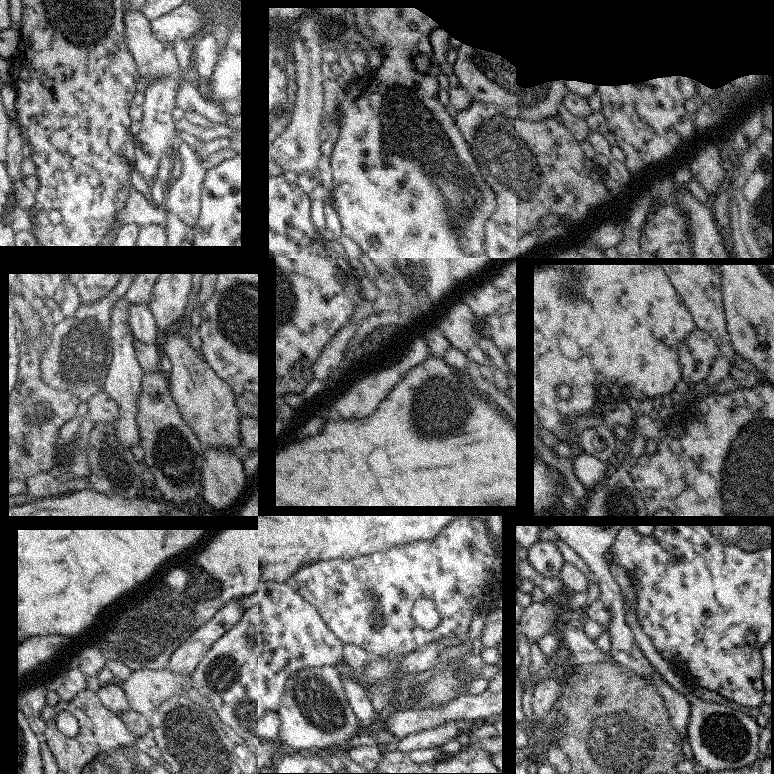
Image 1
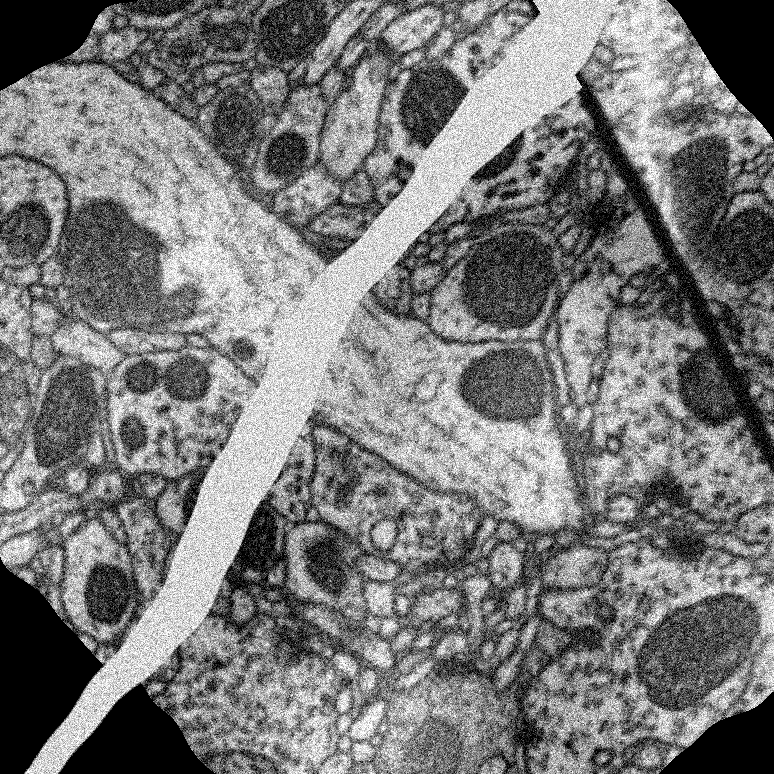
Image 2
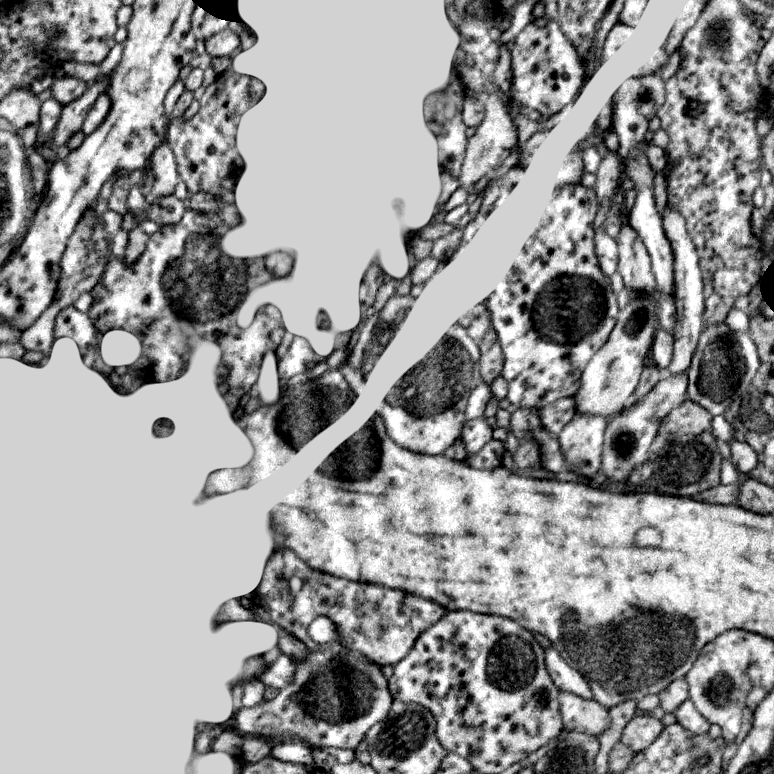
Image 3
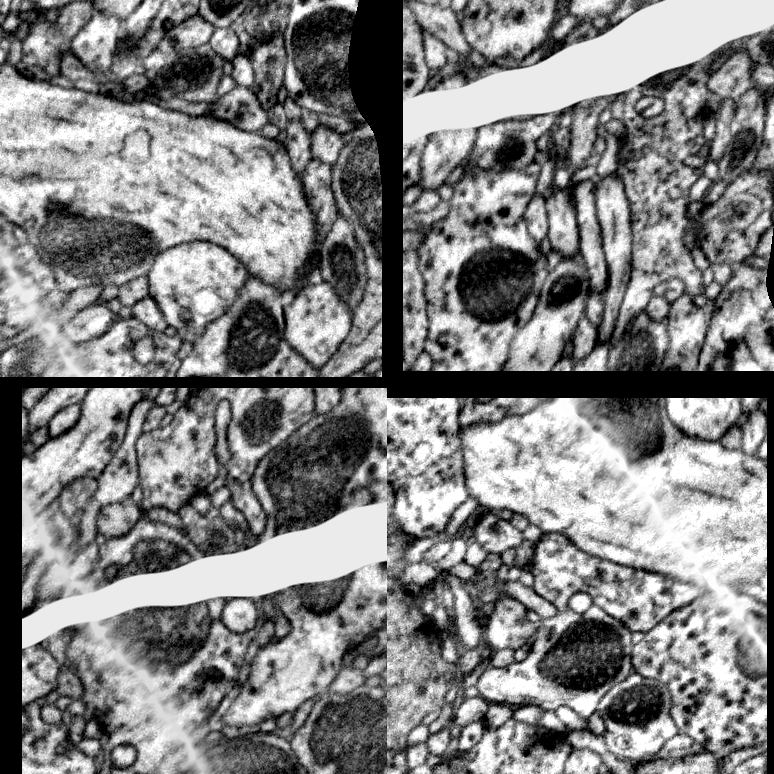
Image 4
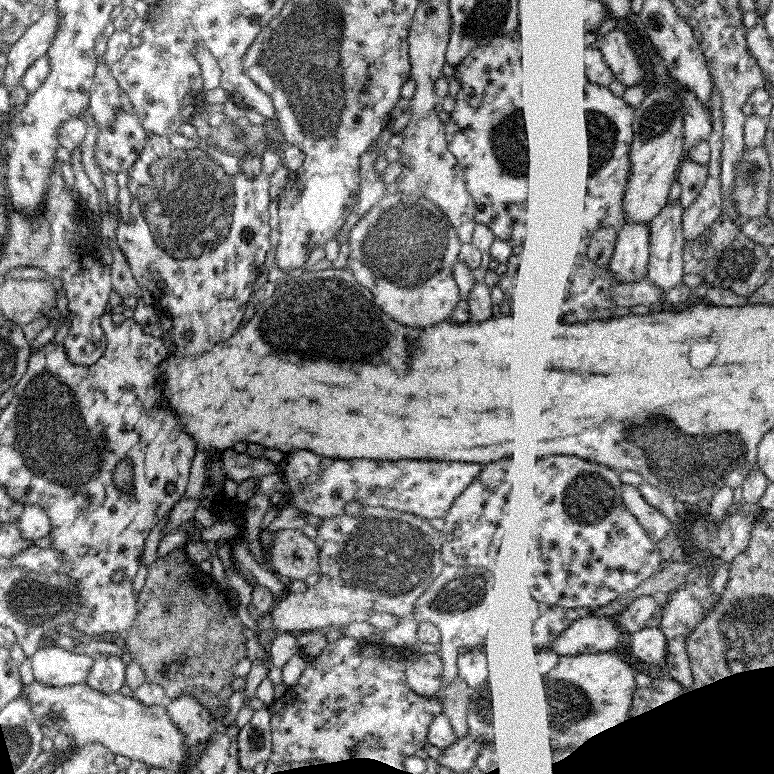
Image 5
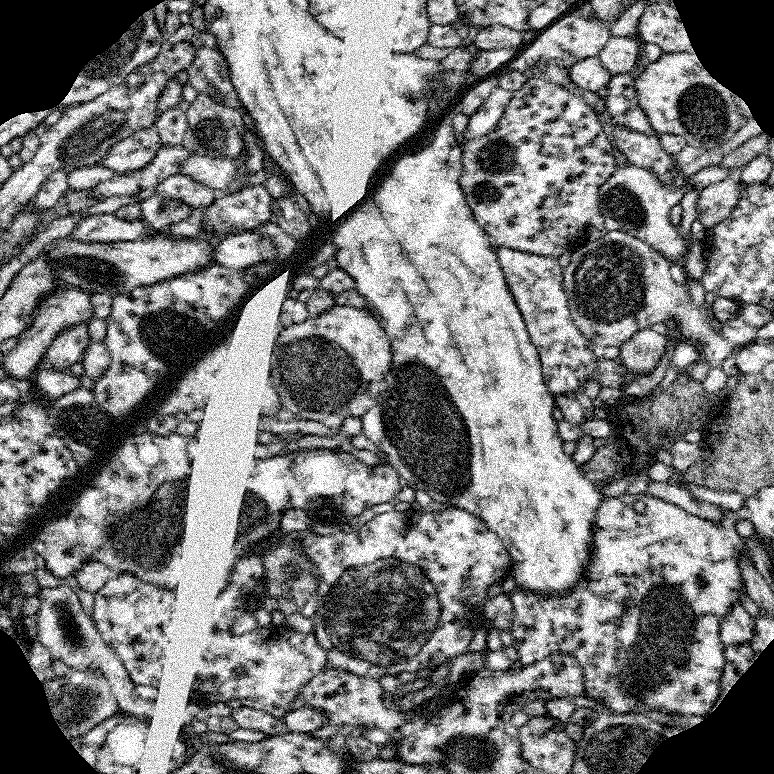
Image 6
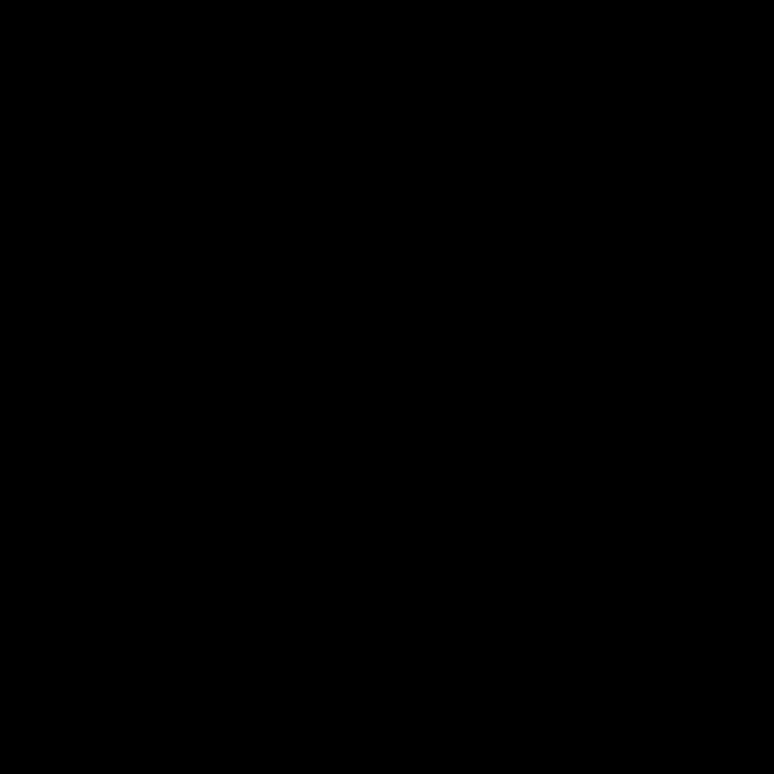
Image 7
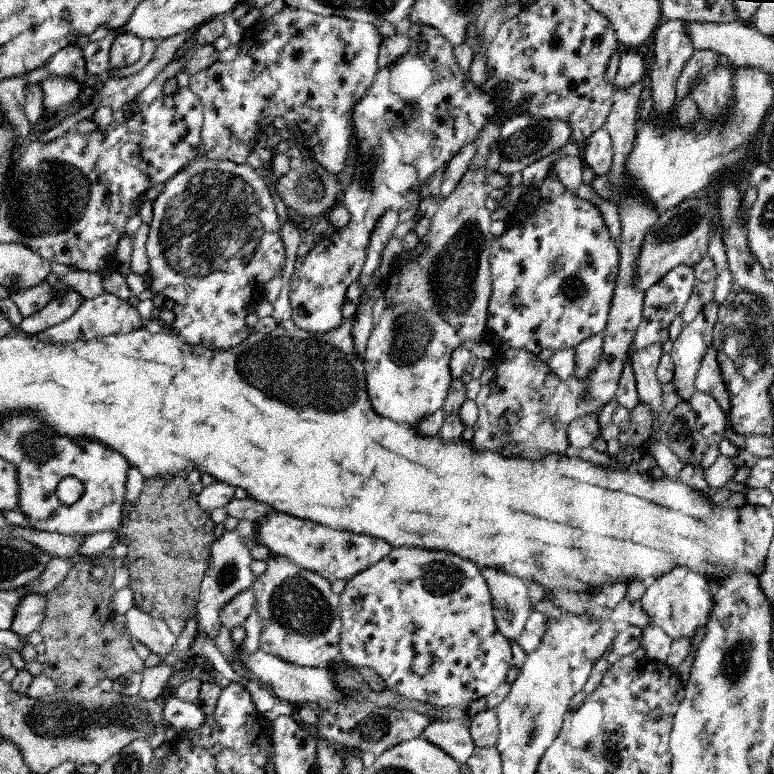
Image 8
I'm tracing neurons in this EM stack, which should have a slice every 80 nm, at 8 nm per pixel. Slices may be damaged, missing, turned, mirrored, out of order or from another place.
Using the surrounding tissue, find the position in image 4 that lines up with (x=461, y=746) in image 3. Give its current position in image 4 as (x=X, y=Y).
(x=696, y=724)

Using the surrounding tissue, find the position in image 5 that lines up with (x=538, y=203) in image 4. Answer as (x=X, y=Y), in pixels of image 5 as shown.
(x=594, y=56)

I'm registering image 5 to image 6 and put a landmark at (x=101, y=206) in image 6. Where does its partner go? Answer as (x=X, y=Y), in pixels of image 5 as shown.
(x=720, y=139)

